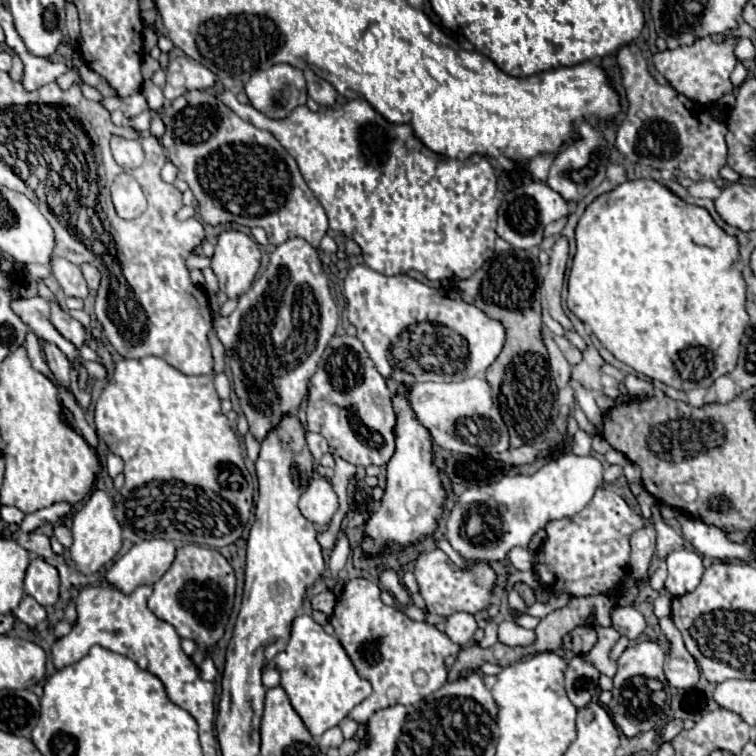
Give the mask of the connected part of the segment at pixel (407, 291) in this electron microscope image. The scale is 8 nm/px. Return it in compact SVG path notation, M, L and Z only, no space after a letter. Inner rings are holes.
M366 264L352 266L344 280L344 296L348 300L348 320L356 326L356 336L366 346L370 358L376 364L376 370L384 378L392 376L396 382L450 382L482 376L504 346L506 332L498 320L488 318L480 308L464 302L460 296L450 296L442 290L430 288L410 278L408 274L384 276Z

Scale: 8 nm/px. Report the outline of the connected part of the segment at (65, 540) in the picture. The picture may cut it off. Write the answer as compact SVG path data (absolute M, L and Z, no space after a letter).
M59 525L54 528L53 532L56 539L64 546L64 548L69 548L72 545L73 538L70 529L65 525Z

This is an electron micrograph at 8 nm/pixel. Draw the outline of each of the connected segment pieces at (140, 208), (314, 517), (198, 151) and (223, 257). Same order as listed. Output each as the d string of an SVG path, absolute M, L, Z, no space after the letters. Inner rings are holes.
M118 174L112 184L112 202L120 218L136 218L146 210L146 198L140 184L130 174Z
M314 476L300 496L300 512L314 524L328 524L336 510L338 496L332 490L332 484L322 476Z
M190 90L180 98L176 98L166 108L166 114L162 116L162 120L166 124L166 132L160 138L160 142L166 148L170 162L176 164L178 178L188 182L190 190L194 192L194 198L198 200L200 216L206 224L210 226L238 224L248 228L262 226L268 234L270 244L274 246L286 242L288 238L300 236L310 246L318 248L322 236L328 232L326 212L318 202L318 198L306 186L296 166L296 160L282 148L282 144L270 132L260 130L250 122L244 122L216 96L200 90Z
M240 230L220 232L212 256L212 270L228 298L238 298L250 288L258 266L260 250L252 236Z

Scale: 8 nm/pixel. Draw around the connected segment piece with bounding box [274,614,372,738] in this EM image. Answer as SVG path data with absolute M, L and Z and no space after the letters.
M306 614L294 620L290 642L286 650L274 658L274 666L280 672L280 686L314 738L320 738L328 728L338 726L342 718L372 692L370 682L358 676L340 640L328 636L324 628Z

